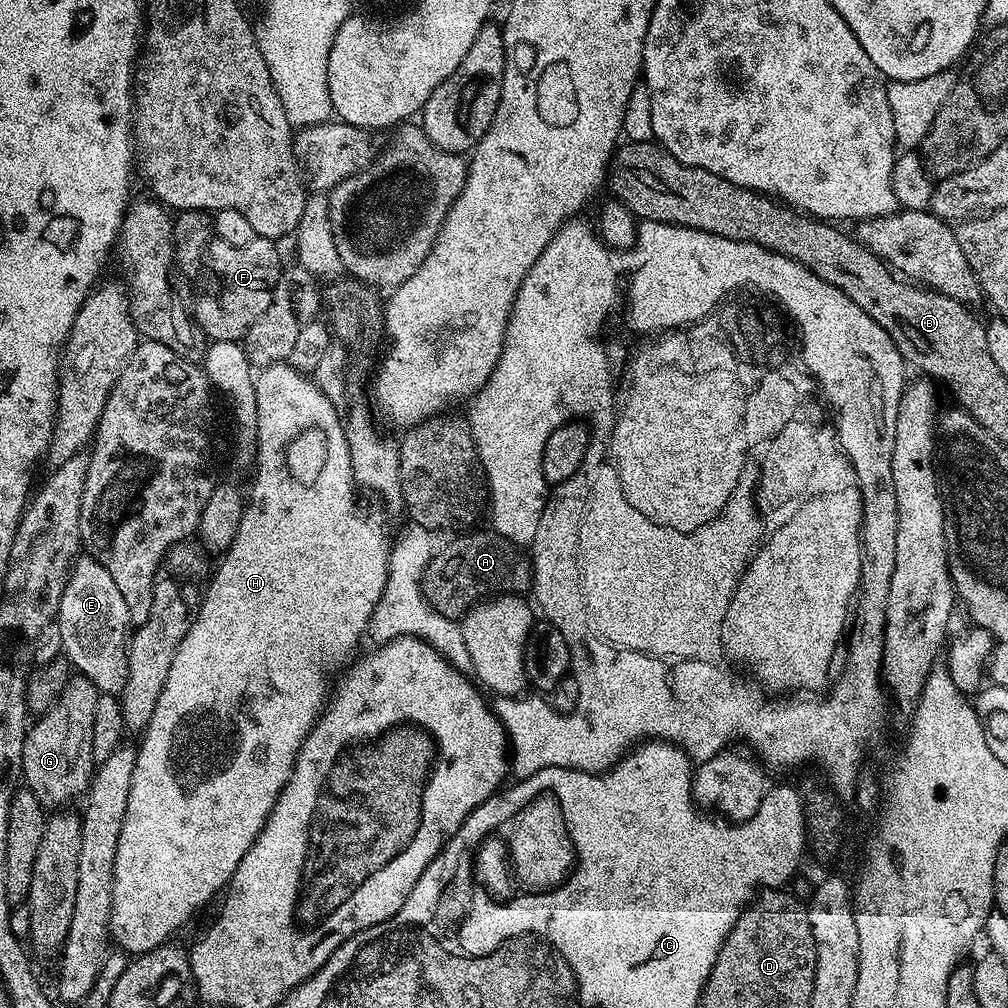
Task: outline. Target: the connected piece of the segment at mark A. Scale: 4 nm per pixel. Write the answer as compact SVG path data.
M493 530L480 532L477 536L460 536L452 540L444 549L437 551L432 561L426 566L424 577L420 588L430 606L438 614L446 618L459 621L476 604L481 603L485 598L495 597L497 594L524 594L532 587L532 561L523 551L518 550L517 545L502 537Z

